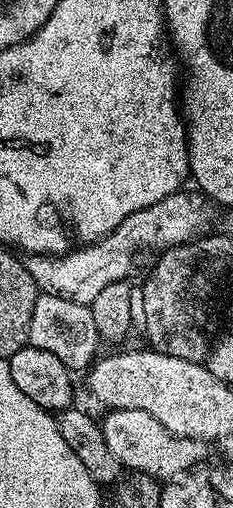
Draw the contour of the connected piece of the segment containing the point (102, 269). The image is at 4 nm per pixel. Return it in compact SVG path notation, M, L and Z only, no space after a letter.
M183 189L178 190L159 203L127 215L115 231L95 244L81 246L80 249L65 254L30 254L24 260L25 268L31 273L41 293L92 306L104 287L130 276L135 255L141 249L149 247L164 251L171 246L196 240L210 230L208 228L215 221L214 204L199 191L185 192Z

